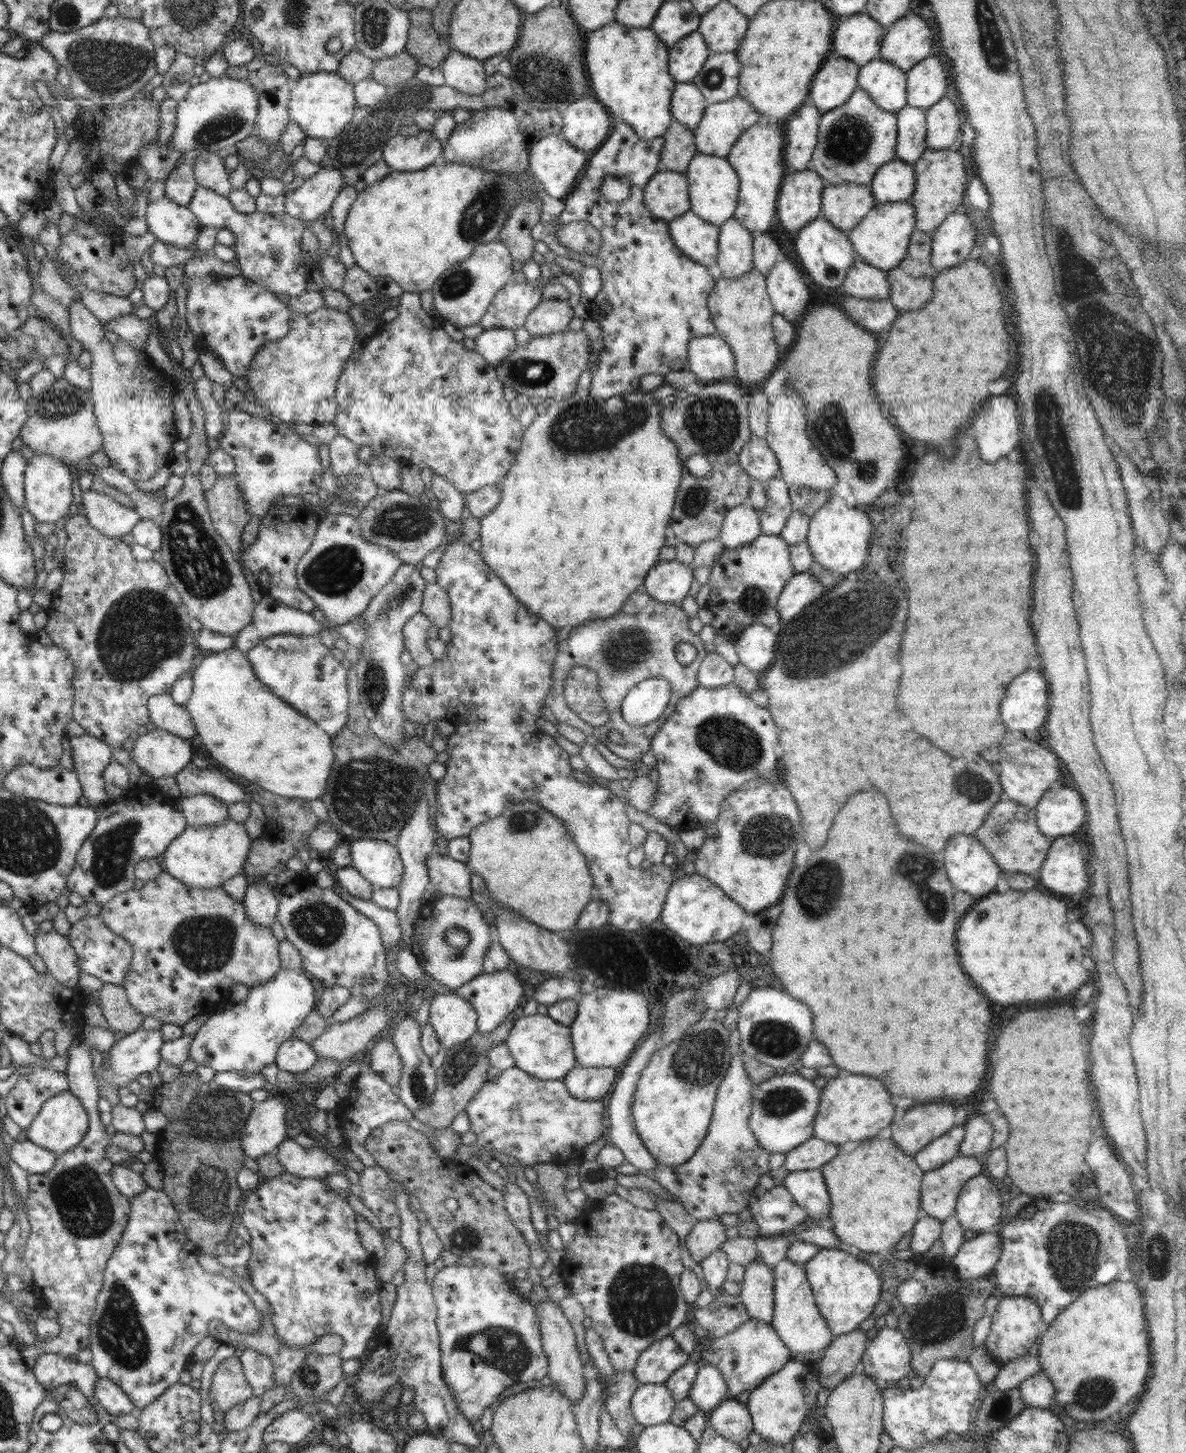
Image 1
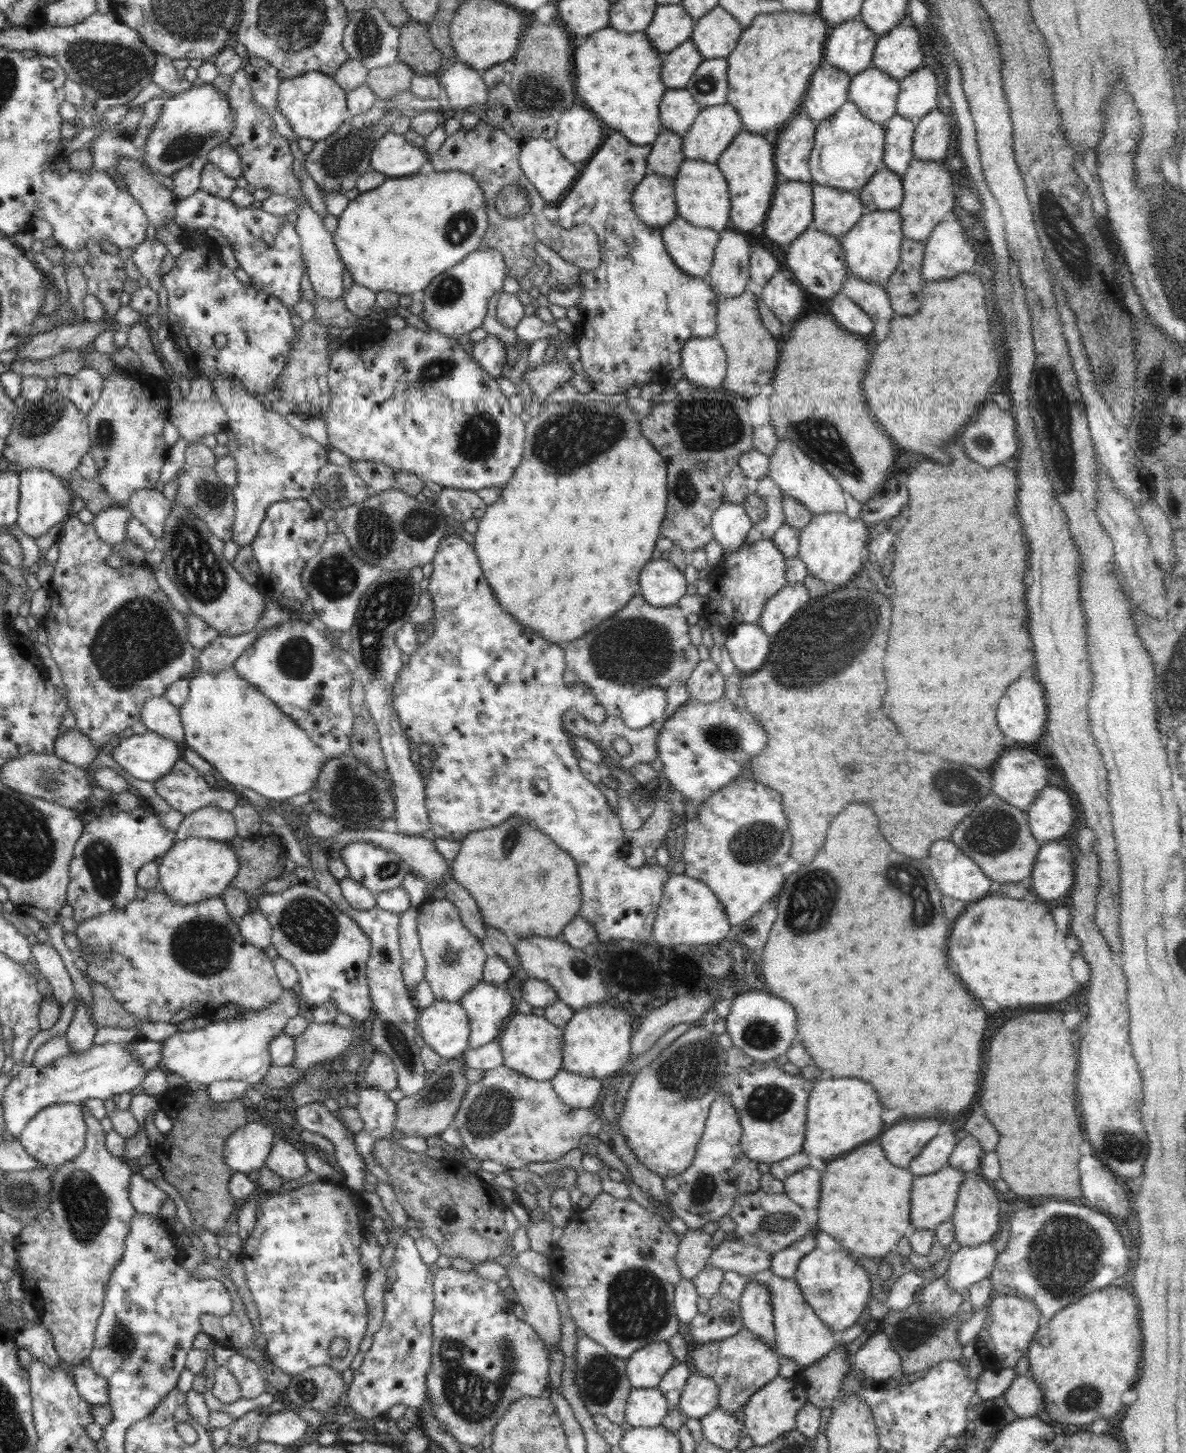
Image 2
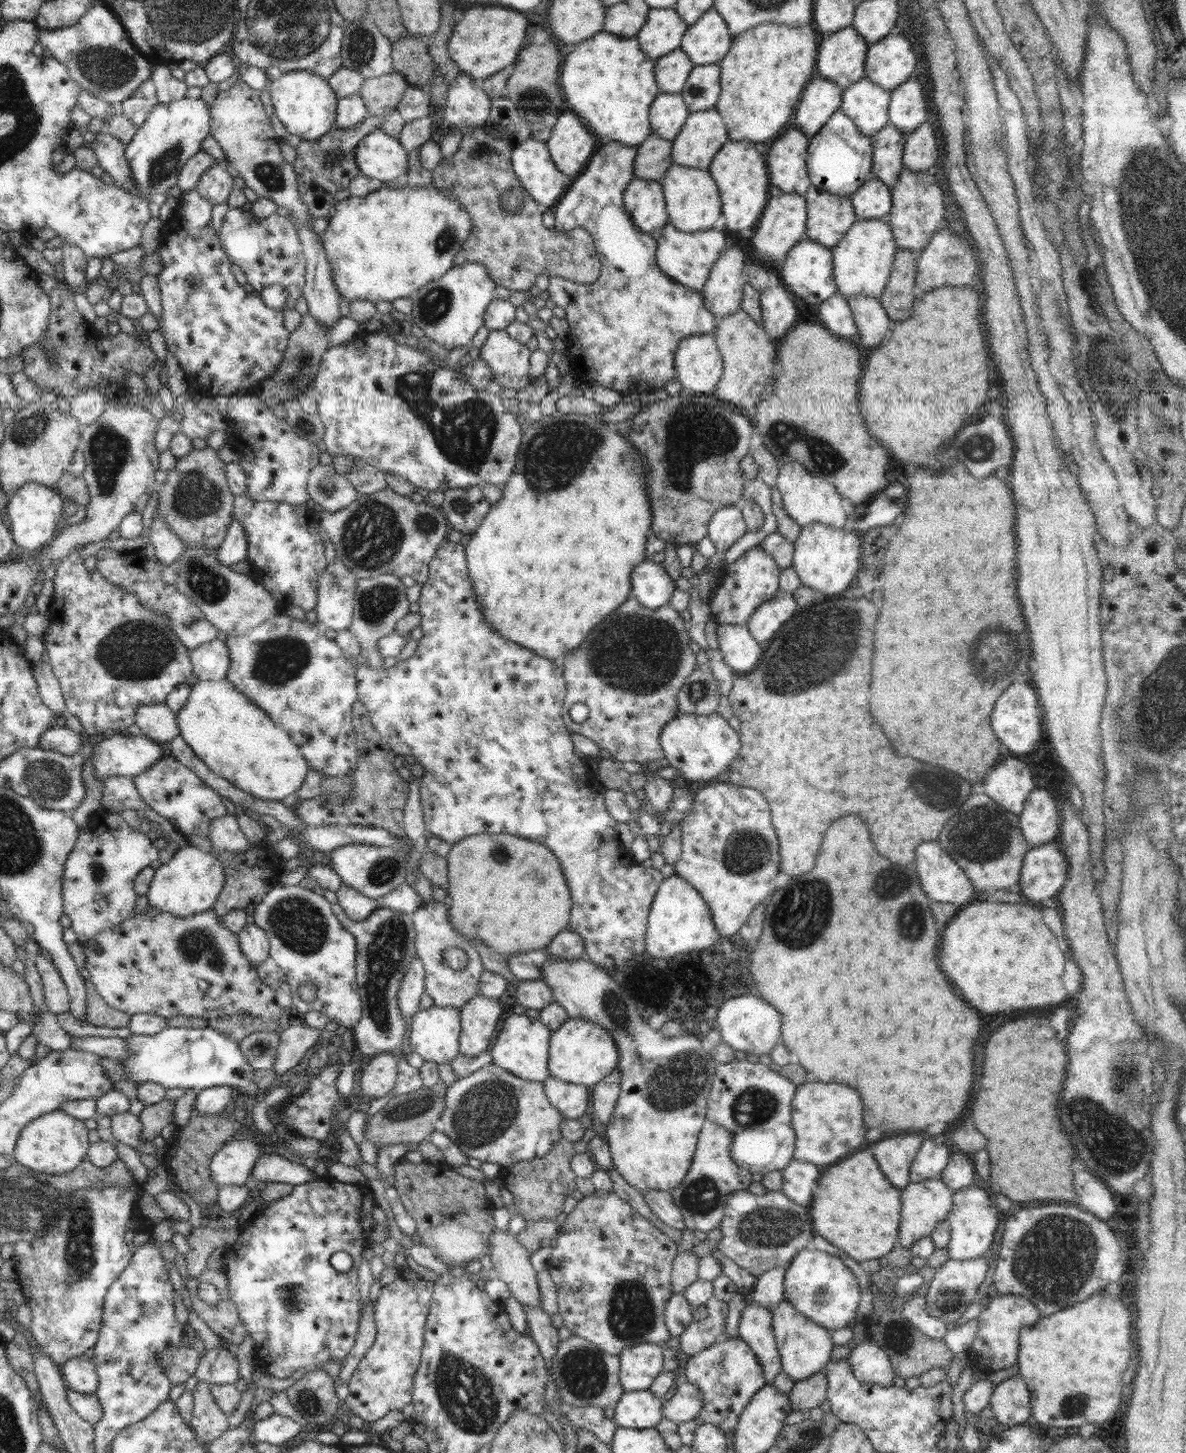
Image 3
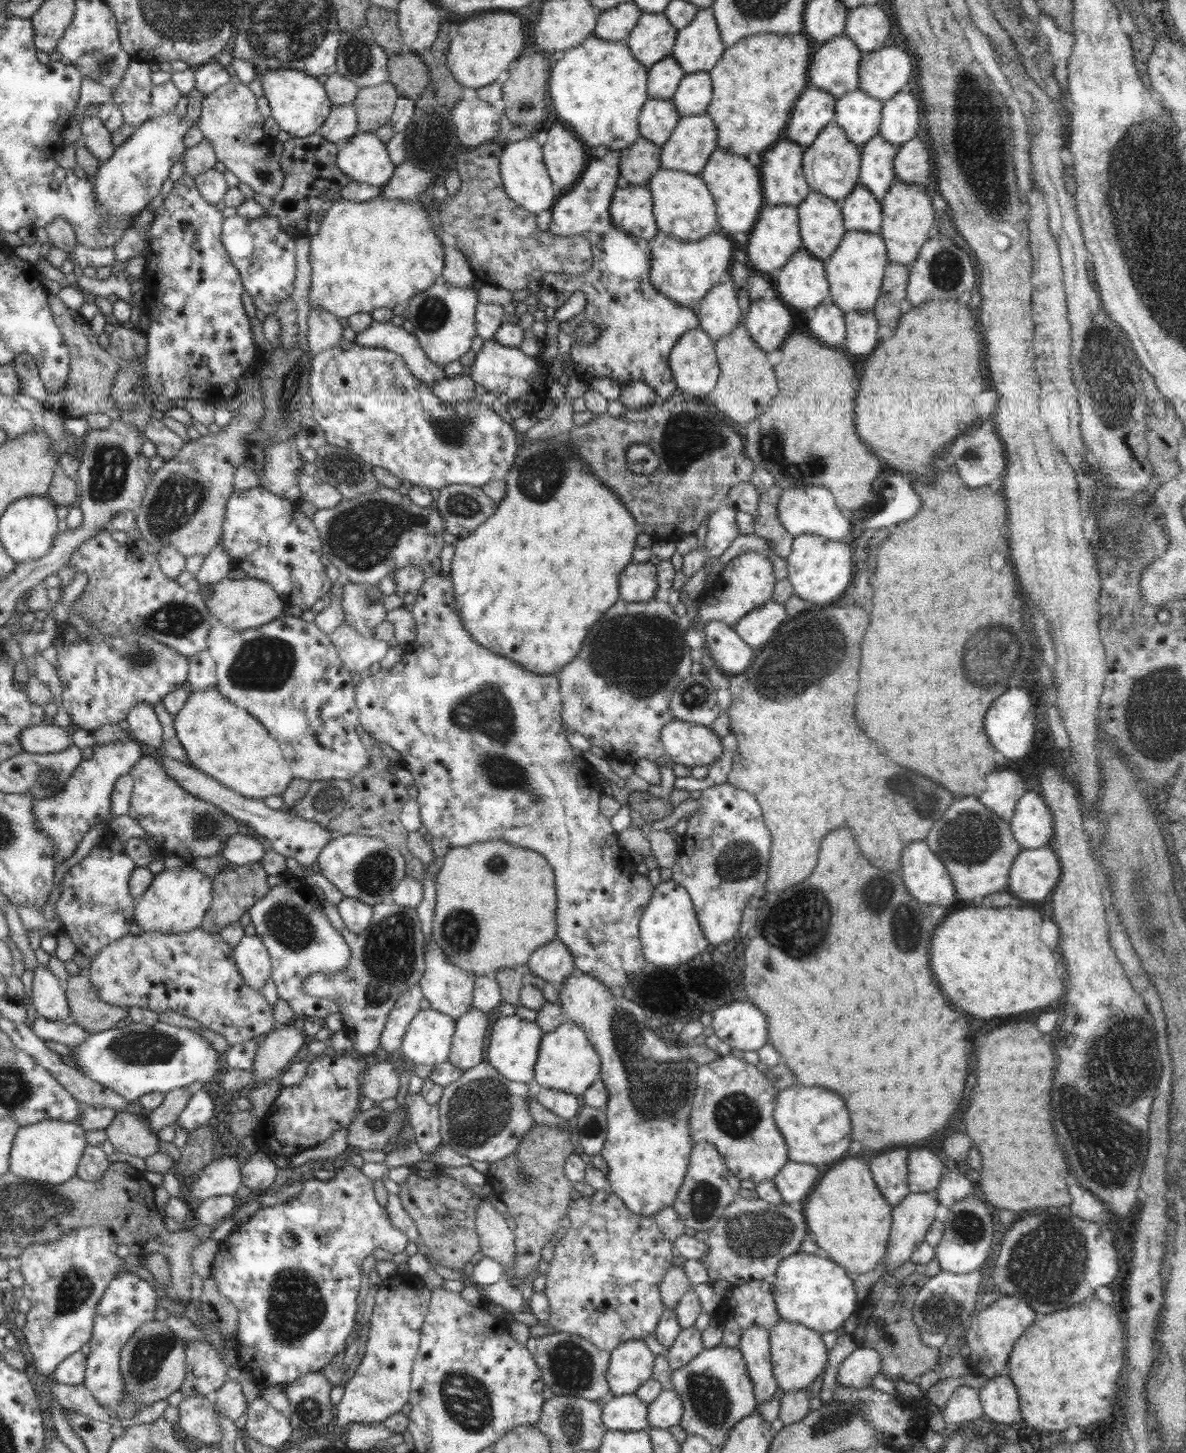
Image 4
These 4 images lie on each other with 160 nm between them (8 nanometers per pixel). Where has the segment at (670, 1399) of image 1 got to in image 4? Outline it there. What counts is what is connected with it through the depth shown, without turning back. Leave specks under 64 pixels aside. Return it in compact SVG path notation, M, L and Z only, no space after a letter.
M635 1393L612 1394L602 1408L602 1423L608 1431L640 1431L650 1428L648 1403Z

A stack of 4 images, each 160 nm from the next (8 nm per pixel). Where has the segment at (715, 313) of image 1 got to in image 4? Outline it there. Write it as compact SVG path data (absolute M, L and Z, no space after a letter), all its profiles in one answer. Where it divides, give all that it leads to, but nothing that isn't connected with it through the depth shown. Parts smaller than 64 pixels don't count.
M739 321L730 334L725 334L715 341L720 376L710 394L704 397L704 400L723 415L734 428L748 424L760 416L765 408L772 404L772 399L779 391L773 366L766 357L767 352L753 342L744 323L745 321Z

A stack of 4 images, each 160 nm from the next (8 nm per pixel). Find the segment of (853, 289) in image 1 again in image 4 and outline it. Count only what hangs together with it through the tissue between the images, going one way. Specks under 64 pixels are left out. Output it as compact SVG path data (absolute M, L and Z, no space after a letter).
M872 310L845 313L846 338L841 348L852 356L870 355L879 343L878 321Z

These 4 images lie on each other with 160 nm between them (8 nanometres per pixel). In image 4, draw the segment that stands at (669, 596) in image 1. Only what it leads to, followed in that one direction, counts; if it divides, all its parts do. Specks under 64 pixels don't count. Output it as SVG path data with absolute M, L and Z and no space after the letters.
M632 562L619 576L620 599L626 603L644 603L655 599L657 566L648 562Z

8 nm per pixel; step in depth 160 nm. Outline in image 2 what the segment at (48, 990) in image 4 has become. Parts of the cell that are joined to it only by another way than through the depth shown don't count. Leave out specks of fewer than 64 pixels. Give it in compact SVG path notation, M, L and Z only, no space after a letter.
M37 942L32 945L32 961L42 977L52 987L52 997L63 1008L76 995L73 982L66 970L60 954L52 944Z

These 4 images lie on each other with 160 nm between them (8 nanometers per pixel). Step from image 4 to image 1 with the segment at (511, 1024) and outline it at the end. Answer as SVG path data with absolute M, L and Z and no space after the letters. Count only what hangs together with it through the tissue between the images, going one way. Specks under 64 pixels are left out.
M546 1014L518 1018L504 1043L515 1060L515 1067L536 1079L563 1081L567 1072L576 1066L570 1028L558 1024Z

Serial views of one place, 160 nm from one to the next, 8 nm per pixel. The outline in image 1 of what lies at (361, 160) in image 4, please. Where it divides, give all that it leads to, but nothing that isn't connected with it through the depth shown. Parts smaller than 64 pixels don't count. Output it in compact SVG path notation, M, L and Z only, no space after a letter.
M420 130L417 136L403 139L395 135L383 148L383 162L392 171L419 171L435 164L444 151L445 143L434 137L432 131Z

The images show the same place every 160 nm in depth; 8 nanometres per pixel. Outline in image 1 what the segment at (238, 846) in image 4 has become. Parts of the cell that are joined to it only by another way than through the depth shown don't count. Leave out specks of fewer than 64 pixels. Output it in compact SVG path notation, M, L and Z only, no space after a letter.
M197 794L178 798L182 804L182 814L185 816L187 826L214 826L224 822L228 816L228 807L215 796Z

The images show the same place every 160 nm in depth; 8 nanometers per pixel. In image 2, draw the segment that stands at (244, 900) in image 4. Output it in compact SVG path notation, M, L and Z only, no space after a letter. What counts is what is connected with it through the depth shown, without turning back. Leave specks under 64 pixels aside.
M265 831L252 834L246 840L236 837L230 841L239 858L239 869L229 886L250 895L282 874L286 855L280 844L278 835Z

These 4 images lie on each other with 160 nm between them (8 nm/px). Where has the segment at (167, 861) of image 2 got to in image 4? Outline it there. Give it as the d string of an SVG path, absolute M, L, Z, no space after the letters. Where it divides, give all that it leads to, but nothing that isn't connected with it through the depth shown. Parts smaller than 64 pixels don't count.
M187 864L188 868L178 871L164 869L154 875L150 886L144 891L142 896L136 899L133 920L142 930L159 930L164 934L171 932L190 932L201 926L204 915L212 902L213 879L208 875L200 873L198 869Z

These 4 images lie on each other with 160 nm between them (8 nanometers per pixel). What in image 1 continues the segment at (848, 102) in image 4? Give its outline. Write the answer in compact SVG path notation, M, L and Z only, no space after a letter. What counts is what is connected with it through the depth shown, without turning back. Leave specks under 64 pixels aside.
M877 58L859 68L858 86L868 93L876 106L886 112L896 114L901 108L907 105L906 72L897 66Z

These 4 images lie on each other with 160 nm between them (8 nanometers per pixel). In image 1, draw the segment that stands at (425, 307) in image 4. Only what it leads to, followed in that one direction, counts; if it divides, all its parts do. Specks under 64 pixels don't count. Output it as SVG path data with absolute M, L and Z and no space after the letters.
M497 239L487 243L479 243L468 259L464 260L461 264L457 263L451 268L448 268L448 270L436 279L436 282L431 288L434 308L442 321L450 322L459 329L479 324L482 316L484 316L484 313L488 310L490 304L492 304L492 299L496 296L496 293L513 281L512 276L514 272L512 265L512 256L504 243Z

